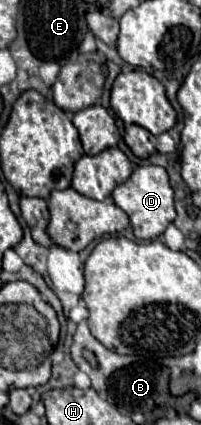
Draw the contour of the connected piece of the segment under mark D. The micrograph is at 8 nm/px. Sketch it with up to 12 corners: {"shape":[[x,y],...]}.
{"shape":[[137,167],[113,201],[137,239],[159,237],[175,219],[169,175]]}

